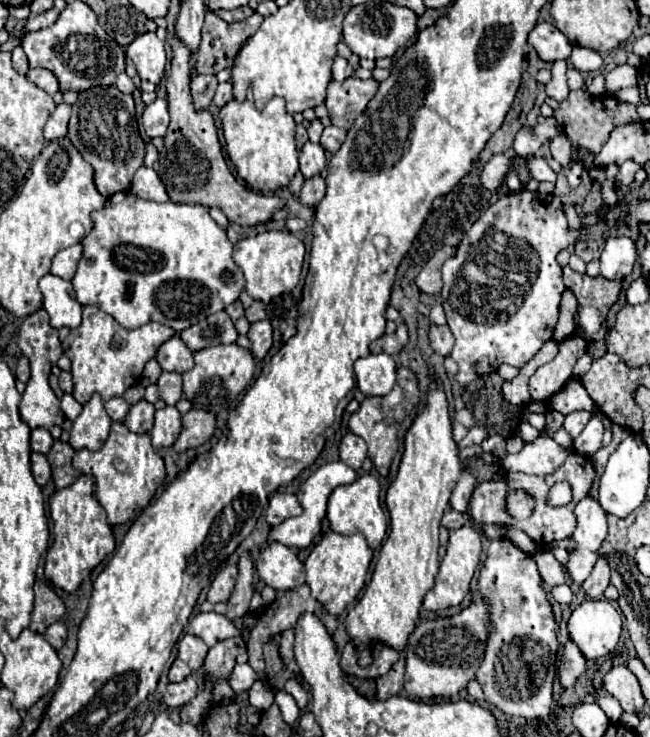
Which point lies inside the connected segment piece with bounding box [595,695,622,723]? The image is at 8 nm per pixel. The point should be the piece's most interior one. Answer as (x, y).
(608, 704)

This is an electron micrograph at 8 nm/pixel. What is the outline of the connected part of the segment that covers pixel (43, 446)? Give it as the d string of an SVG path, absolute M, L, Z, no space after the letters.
M32 429L32 433L30 433L30 447L32 447L32 451L48 453L52 443L54 443L54 439L48 433L48 429Z

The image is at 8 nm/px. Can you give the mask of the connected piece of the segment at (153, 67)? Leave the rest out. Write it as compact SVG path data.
M144 33L126 47L126 57L134 63L142 81L160 83L166 71L166 49L156 33Z

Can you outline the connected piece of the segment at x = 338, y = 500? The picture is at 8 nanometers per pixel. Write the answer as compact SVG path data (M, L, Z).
M362 475L350 485L336 487L332 491L332 495L328 497L328 509L326 509L330 529L334 533L340 533L340 535L362 533L372 551L380 549L380 545L382 545L382 541L386 537L388 521L386 521L386 515L384 515L384 511L380 507L380 497L378 495L380 495L380 485L372 475Z

